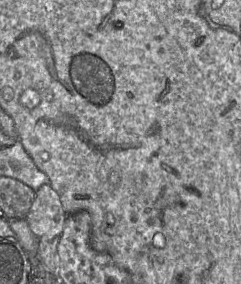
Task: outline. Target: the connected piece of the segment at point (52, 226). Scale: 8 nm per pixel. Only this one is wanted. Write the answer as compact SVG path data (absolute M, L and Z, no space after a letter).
M45 184L35 191L35 199L25 219L39 241L51 241L61 235L67 215L56 191Z

